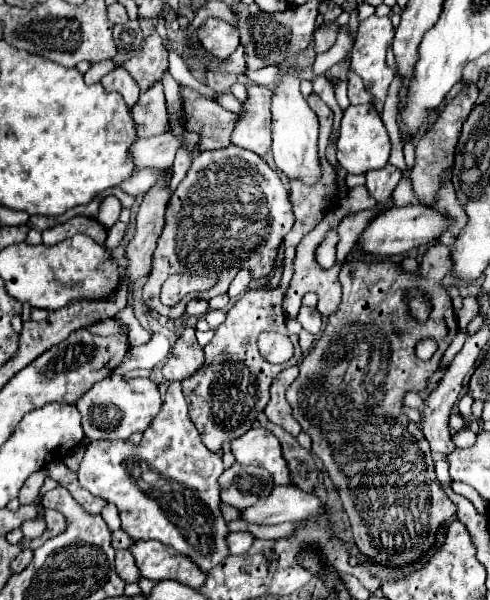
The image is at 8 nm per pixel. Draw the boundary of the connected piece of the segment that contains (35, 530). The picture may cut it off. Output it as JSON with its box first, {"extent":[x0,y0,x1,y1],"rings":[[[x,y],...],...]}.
{"extent":[20,517,46,540],"rings":[[[38,517],[32,520],[27,520],[20,526],[24,538],[27,538],[29,540],[41,536],[45,530],[45,527],[46,525],[44,518]]]}

